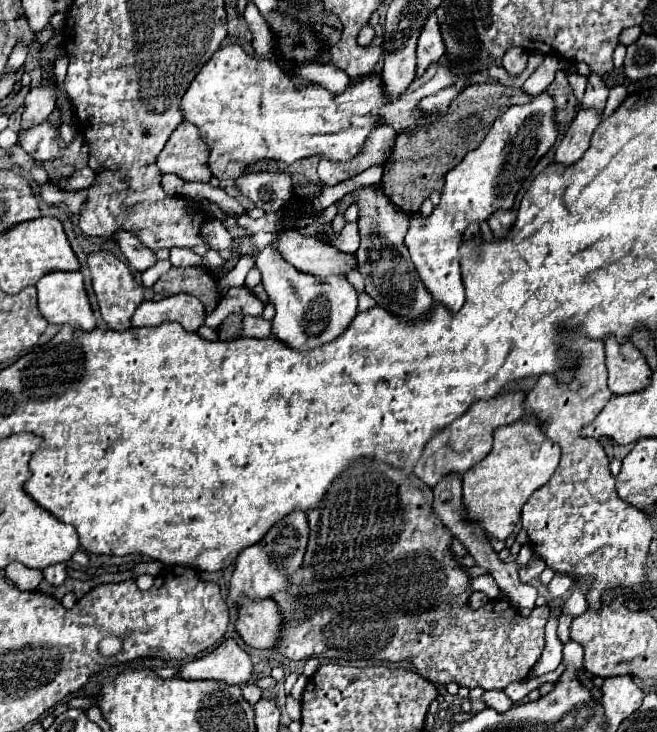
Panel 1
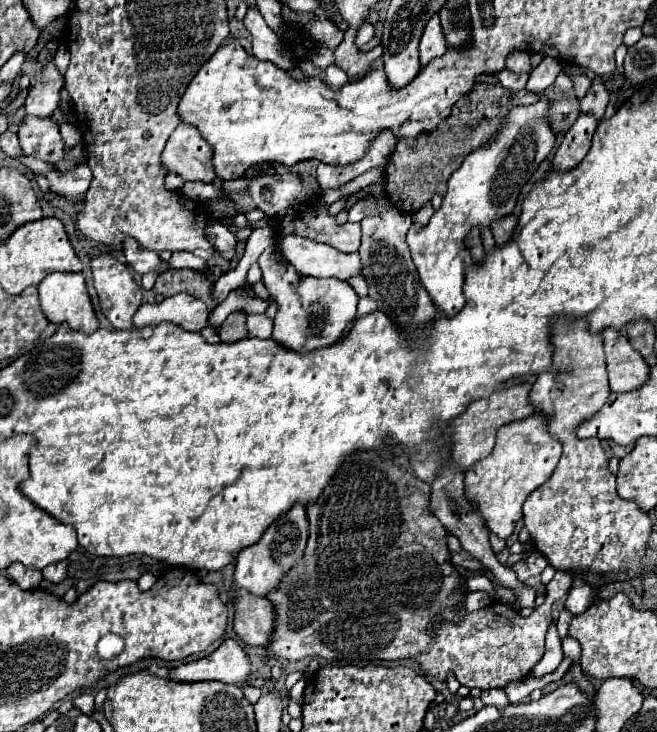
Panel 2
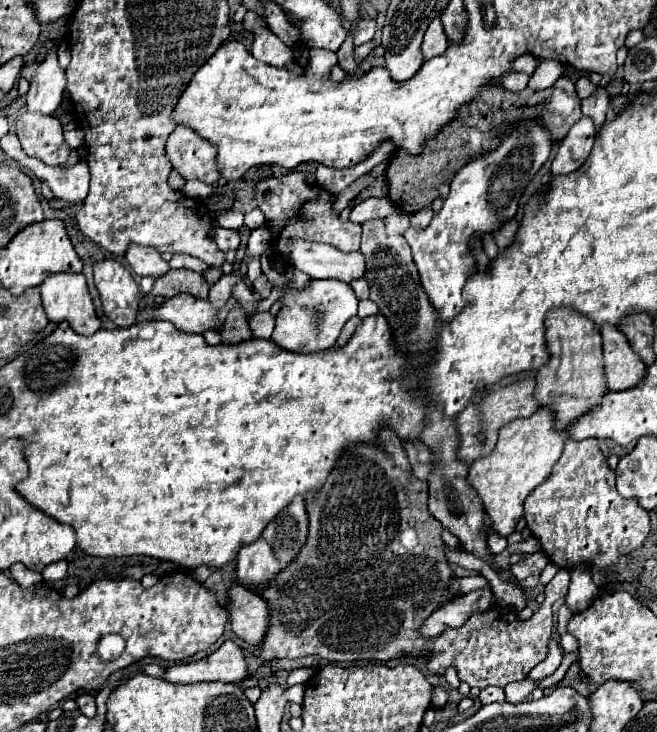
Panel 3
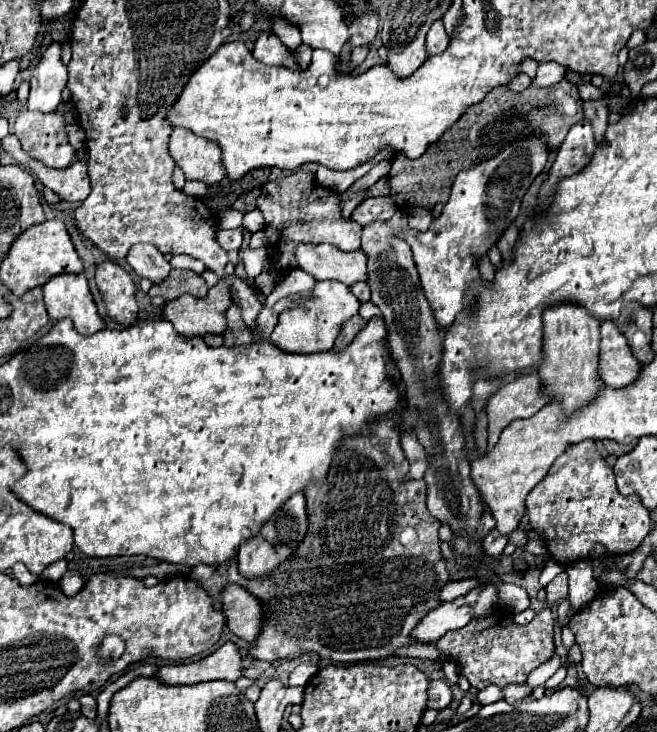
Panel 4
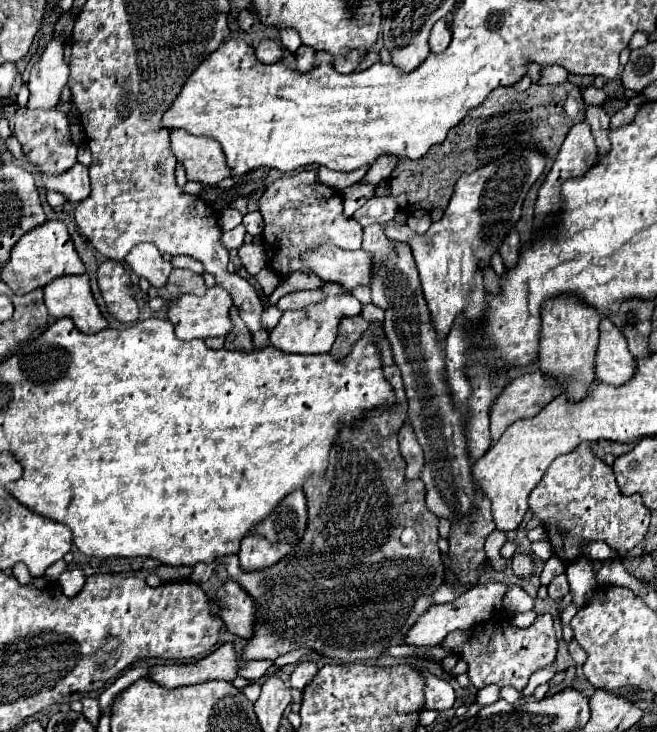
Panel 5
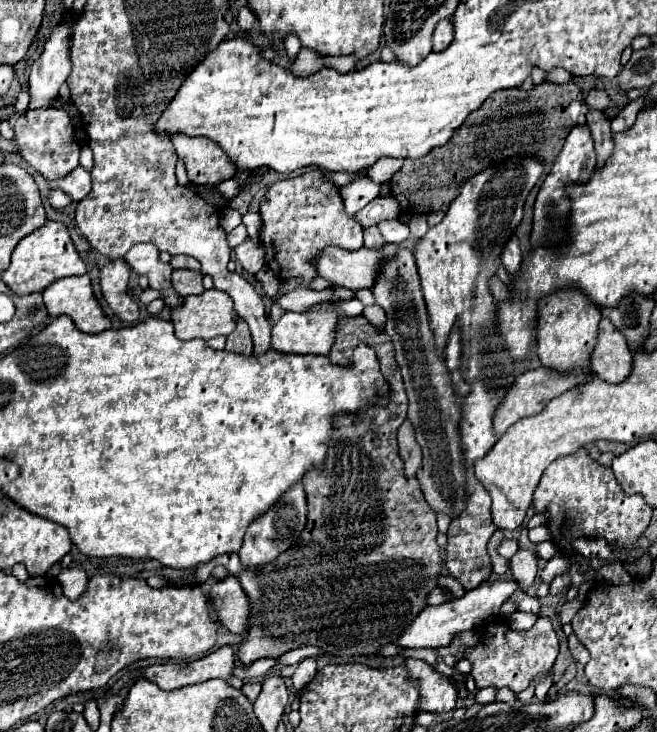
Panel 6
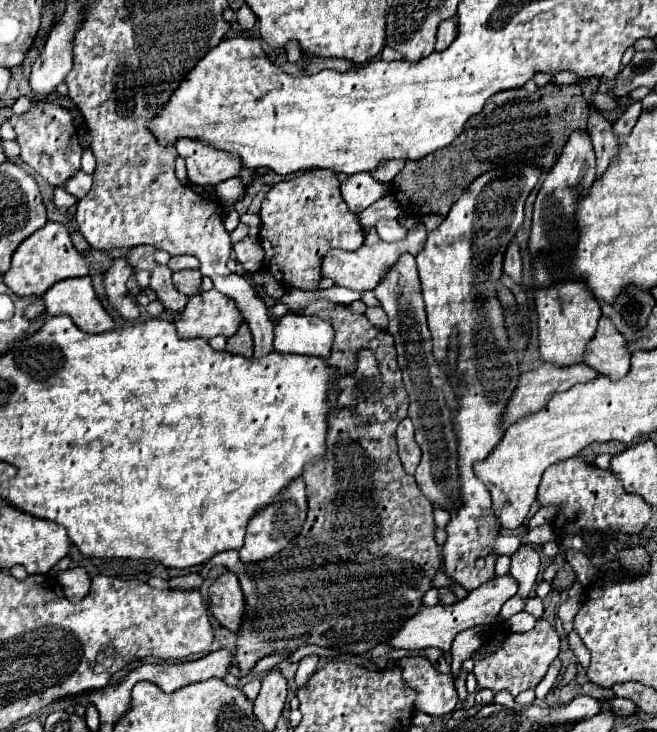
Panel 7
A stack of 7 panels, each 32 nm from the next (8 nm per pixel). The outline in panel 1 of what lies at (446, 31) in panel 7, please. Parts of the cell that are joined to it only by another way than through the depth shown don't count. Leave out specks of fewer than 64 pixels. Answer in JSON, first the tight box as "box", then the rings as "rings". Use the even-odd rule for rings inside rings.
{"box":[416,12,446,78],"rings":[[[432,12],[430,18],[426,18],[426,24],[422,26],[418,46],[416,46],[416,78],[424,76],[426,66],[440,60],[444,52],[446,50],[444,50],[444,44],[442,44],[438,20],[436,20],[436,14]]]}

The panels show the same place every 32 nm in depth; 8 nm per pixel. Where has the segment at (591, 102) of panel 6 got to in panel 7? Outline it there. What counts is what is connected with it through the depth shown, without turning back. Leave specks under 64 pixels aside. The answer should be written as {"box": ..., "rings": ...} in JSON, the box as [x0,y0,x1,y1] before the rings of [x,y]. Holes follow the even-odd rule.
{"box":[592,92,618,110],"rings":[[[596,92],[596,94],[592,94],[592,106],[594,106],[596,110],[614,110],[618,104],[616,104],[608,94]]]}

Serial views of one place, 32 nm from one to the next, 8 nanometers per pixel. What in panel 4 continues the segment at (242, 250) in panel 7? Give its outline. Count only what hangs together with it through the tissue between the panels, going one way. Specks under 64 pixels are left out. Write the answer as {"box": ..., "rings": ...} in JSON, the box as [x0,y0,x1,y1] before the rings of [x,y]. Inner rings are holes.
{"box":[242,248,266,280],"rings":[[[246,248],[242,252],[242,260],[244,260],[244,268],[250,280],[254,280],[260,272],[262,272],[262,260],[266,256],[266,250],[250,250]]]}

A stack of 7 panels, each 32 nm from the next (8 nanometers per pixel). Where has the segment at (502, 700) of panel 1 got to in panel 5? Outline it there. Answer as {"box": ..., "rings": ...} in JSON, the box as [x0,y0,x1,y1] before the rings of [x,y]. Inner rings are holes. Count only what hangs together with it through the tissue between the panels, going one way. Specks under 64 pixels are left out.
{"box":[476,686,500,706],"rings":[[[486,686],[486,688],[478,690],[478,694],[476,694],[476,702],[480,706],[490,705],[496,700],[500,700],[500,688],[498,686]]]}

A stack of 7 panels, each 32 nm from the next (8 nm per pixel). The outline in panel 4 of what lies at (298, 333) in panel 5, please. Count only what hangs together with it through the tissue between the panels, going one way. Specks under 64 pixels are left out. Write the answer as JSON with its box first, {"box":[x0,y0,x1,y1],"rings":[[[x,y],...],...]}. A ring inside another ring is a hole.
{"box":[270,280,358,354],"rings":[[[320,280],[312,288],[310,298],[302,298],[298,304],[292,304],[280,314],[278,324],[270,336],[270,342],[286,352],[312,354],[330,350],[340,334],[342,324],[354,314],[358,314],[358,306],[358,298],[352,294],[350,288],[346,288],[346,284],[334,280]]]}

